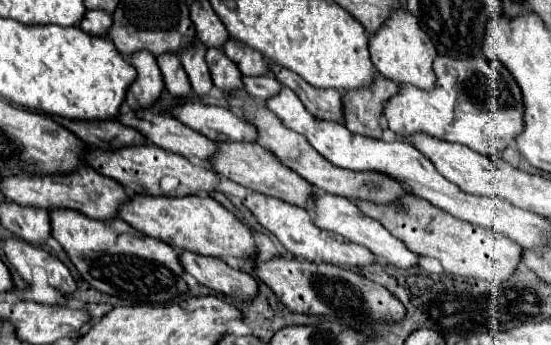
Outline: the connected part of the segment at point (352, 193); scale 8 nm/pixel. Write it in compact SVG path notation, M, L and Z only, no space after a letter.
M240 91L236 97L240 97L244 101L242 113L244 117L256 125L258 129L258 139L256 143L260 143L262 147L270 149L286 167L290 167L292 171L296 171L298 175L302 175L304 179L308 179L316 189L324 191L324 193L332 193L332 195L342 195L346 199L364 199L364 201L372 201L376 205L396 205L406 193L408 189L396 181L394 177L386 175L386 173L362 173L362 171L344 171L342 167L336 167L332 163L328 163L328 159L324 159L320 153L316 153L310 143L294 131L288 131L280 119L268 111L268 109L260 109L258 105L252 103L252 99L248 97L248 93Z

